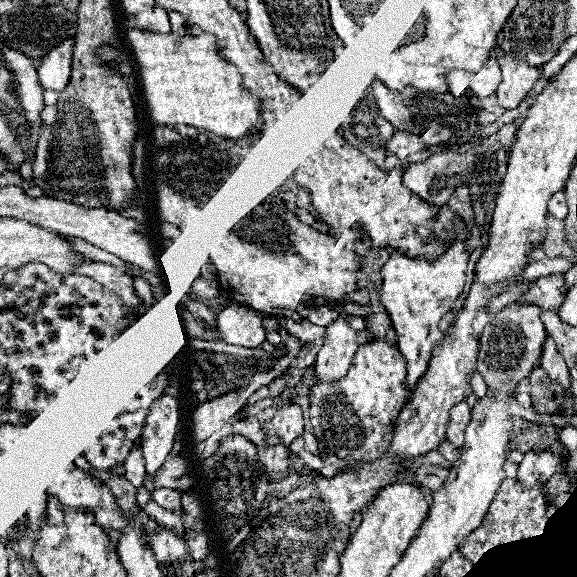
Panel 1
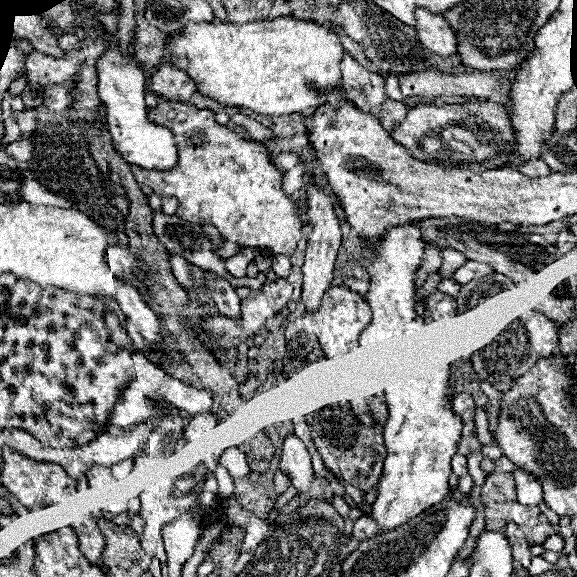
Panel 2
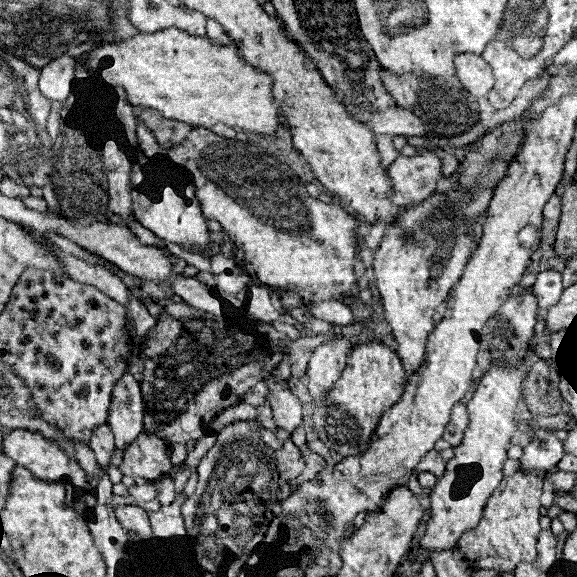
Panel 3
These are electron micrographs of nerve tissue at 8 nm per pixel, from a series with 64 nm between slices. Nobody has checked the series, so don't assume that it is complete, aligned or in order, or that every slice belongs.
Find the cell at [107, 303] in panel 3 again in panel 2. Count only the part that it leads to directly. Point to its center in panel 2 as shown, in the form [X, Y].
[42, 363]

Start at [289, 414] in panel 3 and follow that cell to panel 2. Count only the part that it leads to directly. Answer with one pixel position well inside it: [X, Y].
[296, 463]

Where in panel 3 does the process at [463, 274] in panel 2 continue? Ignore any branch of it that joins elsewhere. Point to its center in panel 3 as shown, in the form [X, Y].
[549, 287]

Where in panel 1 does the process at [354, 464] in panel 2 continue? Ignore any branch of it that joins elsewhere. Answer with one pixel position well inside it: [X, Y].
[354, 416]

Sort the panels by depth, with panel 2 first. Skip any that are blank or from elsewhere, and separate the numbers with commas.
2, 1, 3

